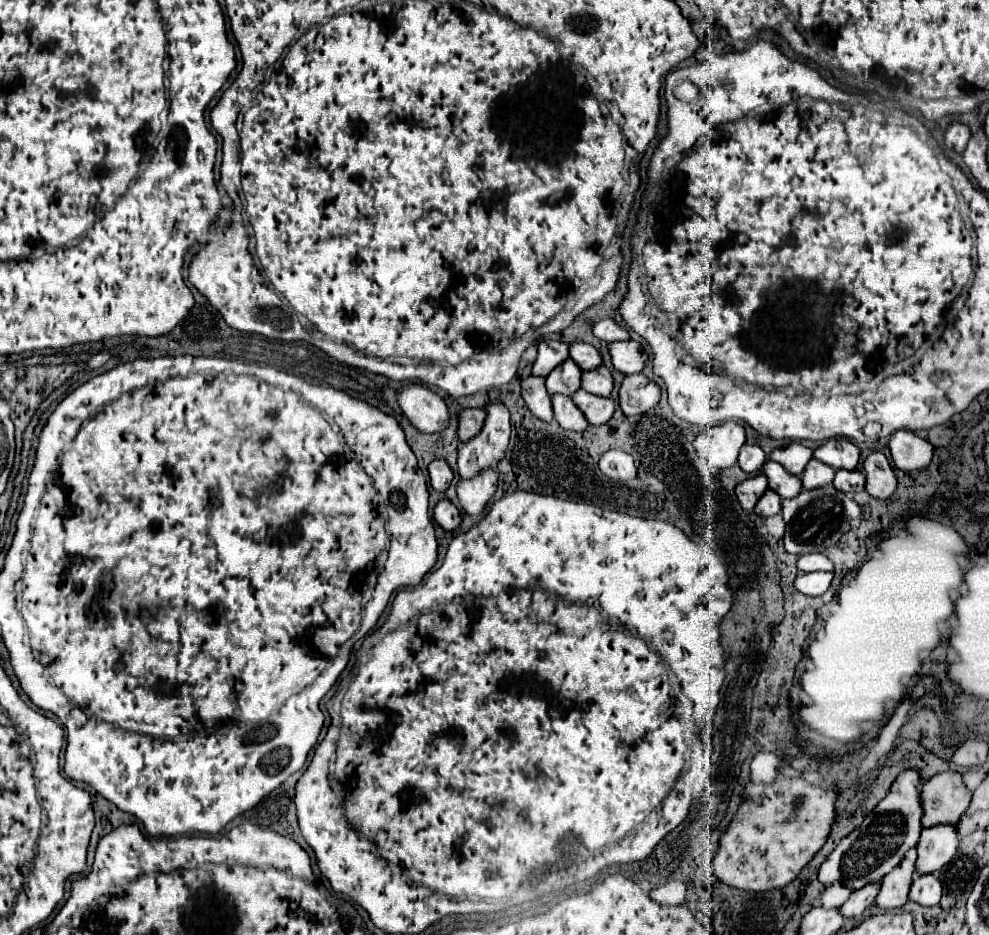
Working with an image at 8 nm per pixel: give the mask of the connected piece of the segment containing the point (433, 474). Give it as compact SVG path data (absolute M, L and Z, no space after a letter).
M434 460L430 466L428 466L428 474L430 474L430 484L436 492L446 492L448 484L452 482L452 470L450 466L444 462L444 460Z

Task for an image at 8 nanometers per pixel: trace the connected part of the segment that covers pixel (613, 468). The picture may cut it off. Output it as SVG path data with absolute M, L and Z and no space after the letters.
M608 450L608 452L602 454L598 466L612 480L632 480L632 478L636 478L634 458L626 452Z

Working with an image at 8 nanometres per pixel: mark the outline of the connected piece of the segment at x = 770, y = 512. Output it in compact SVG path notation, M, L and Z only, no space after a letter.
M766 490L764 496L758 500L754 512L756 512L760 518L768 518L768 516L774 516L774 514L780 512L780 504L782 504L780 496L774 494L772 490Z

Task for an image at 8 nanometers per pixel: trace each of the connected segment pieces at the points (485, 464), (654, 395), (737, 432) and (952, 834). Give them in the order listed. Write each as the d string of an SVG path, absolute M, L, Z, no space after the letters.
M490 402L486 406L486 422L478 436L458 448L458 474L462 480L494 468L508 448L510 414L504 404Z
M644 374L626 376L620 388L620 408L626 416L646 414L660 402L660 388Z
M724 422L700 434L694 440L694 448L704 462L716 468L730 468L736 464L738 450L744 442L744 428L738 422Z
M956 826L924 828L918 842L916 872L930 874L930 872L940 870L956 854L960 846L958 840L960 838L956 834Z

